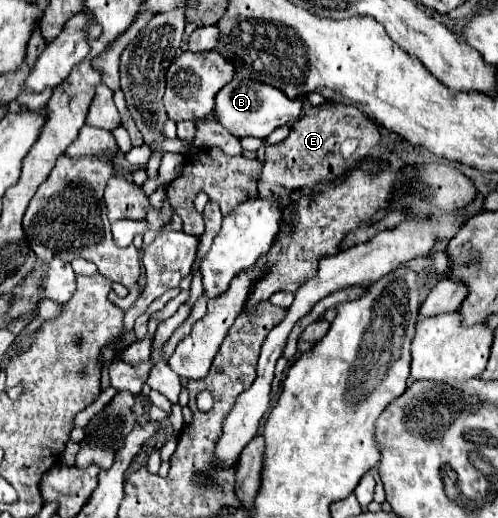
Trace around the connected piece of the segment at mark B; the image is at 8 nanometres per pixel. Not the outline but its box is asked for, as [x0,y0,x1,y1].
[214,77,302,139]

